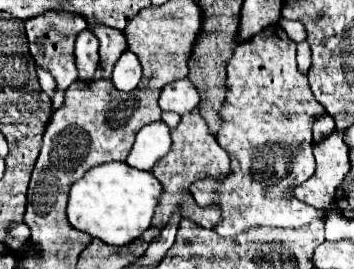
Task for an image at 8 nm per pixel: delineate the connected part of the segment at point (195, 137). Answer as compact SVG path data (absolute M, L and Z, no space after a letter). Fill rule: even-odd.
M196 110L184 114L180 124L176 128L172 128L170 134L172 134L172 148L170 148L170 152L164 158L160 158L156 162L156 166L152 168L152 174L164 186L164 196L162 196L158 208L156 208L156 214L154 214L154 220L152 220L152 228L144 236L138 238L142 242L150 242L156 236L156 232L160 232L160 228L164 228L164 224L168 224L172 212L176 212L178 208L180 208L182 216L192 218L196 224L200 224L204 228L212 228L220 220L220 206L218 204L208 204L208 208L204 208L204 206L196 204L196 200L192 198L190 186L196 180L204 180L204 178L224 180L224 176L232 174L230 172L230 156L228 156L228 152L224 152L216 144L216 138L208 132L206 122L200 118L200 114Z

